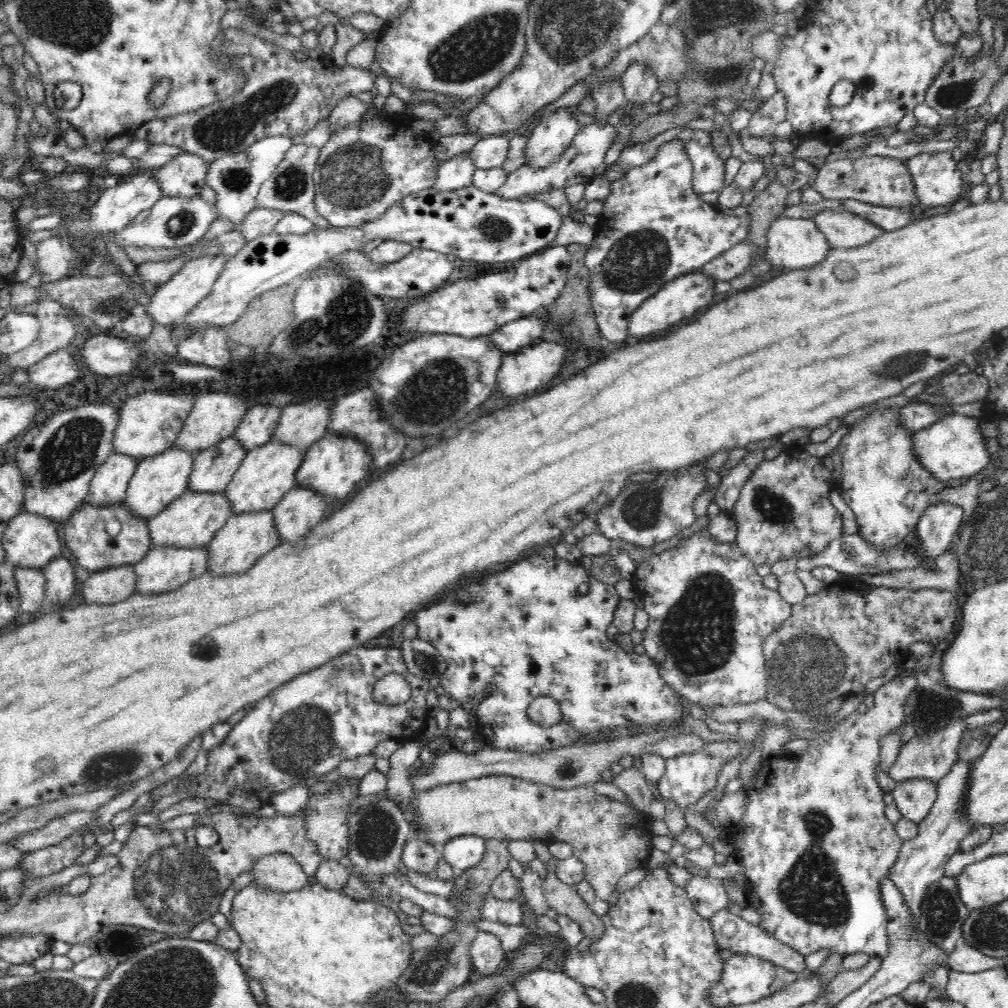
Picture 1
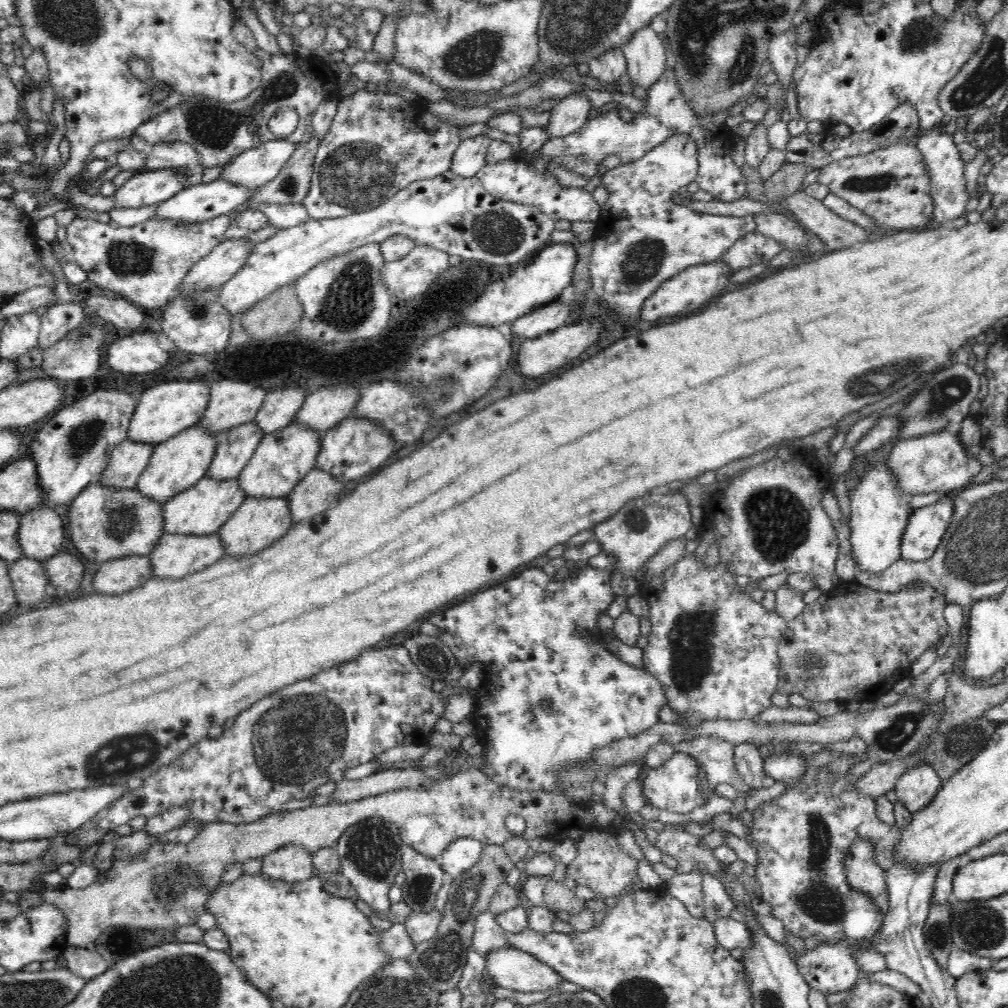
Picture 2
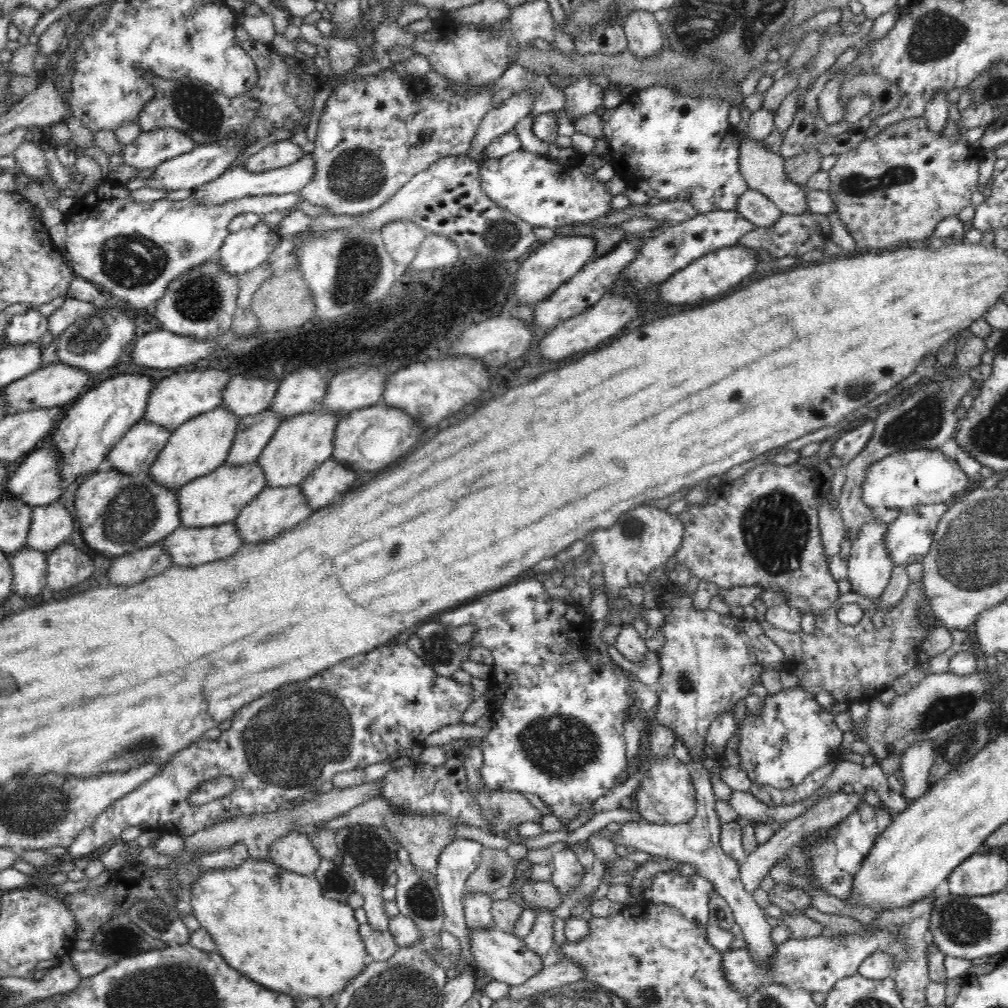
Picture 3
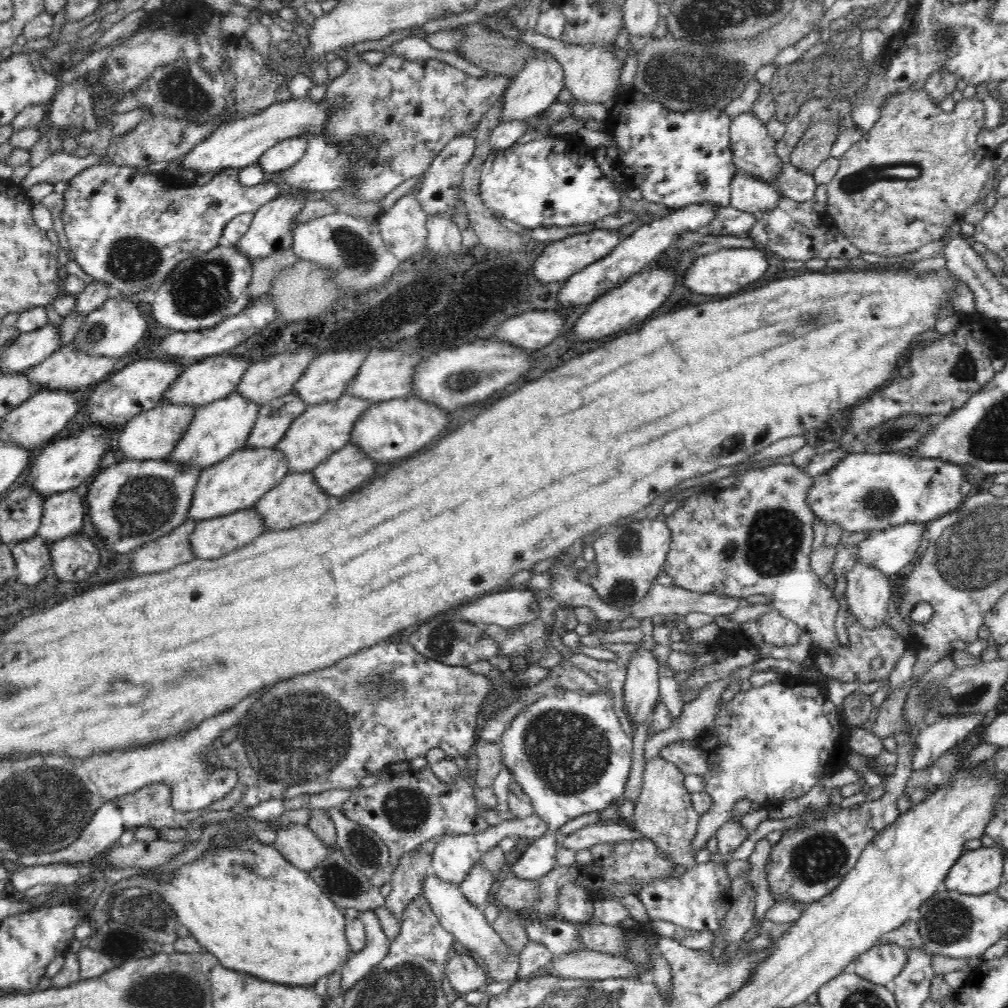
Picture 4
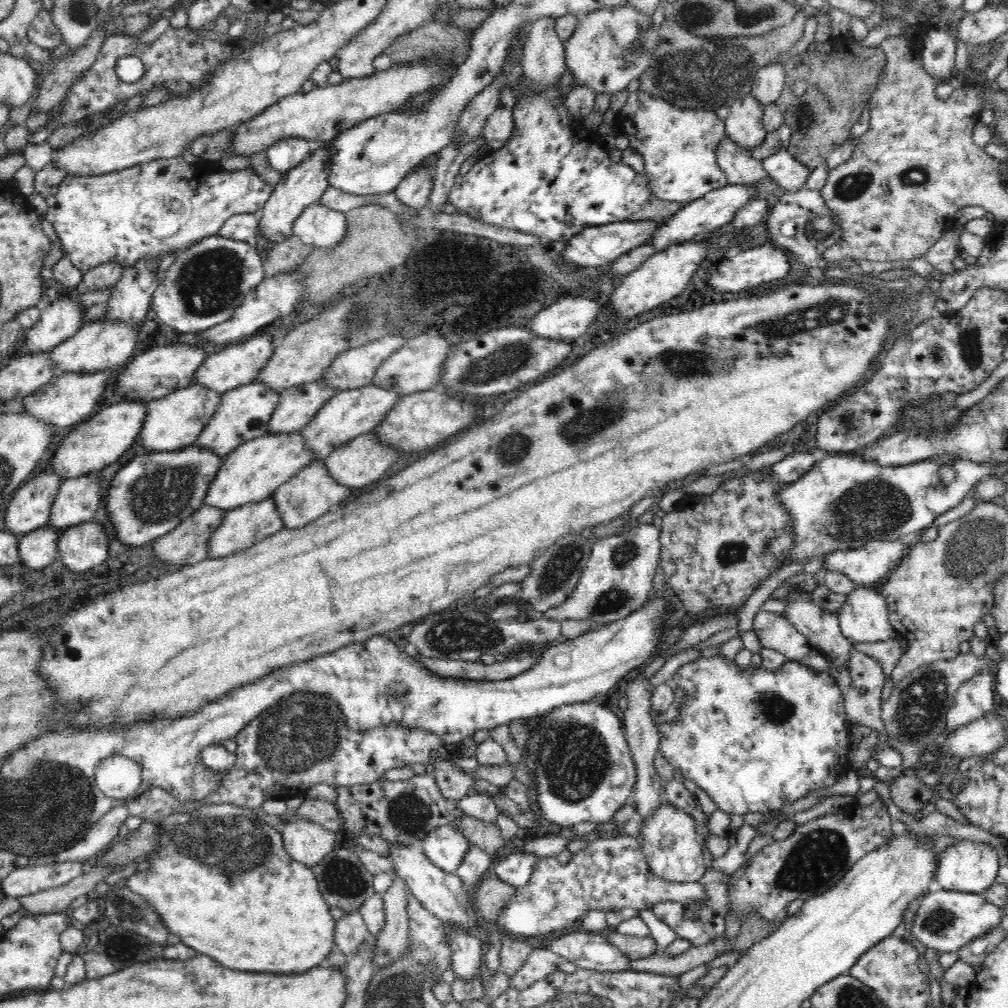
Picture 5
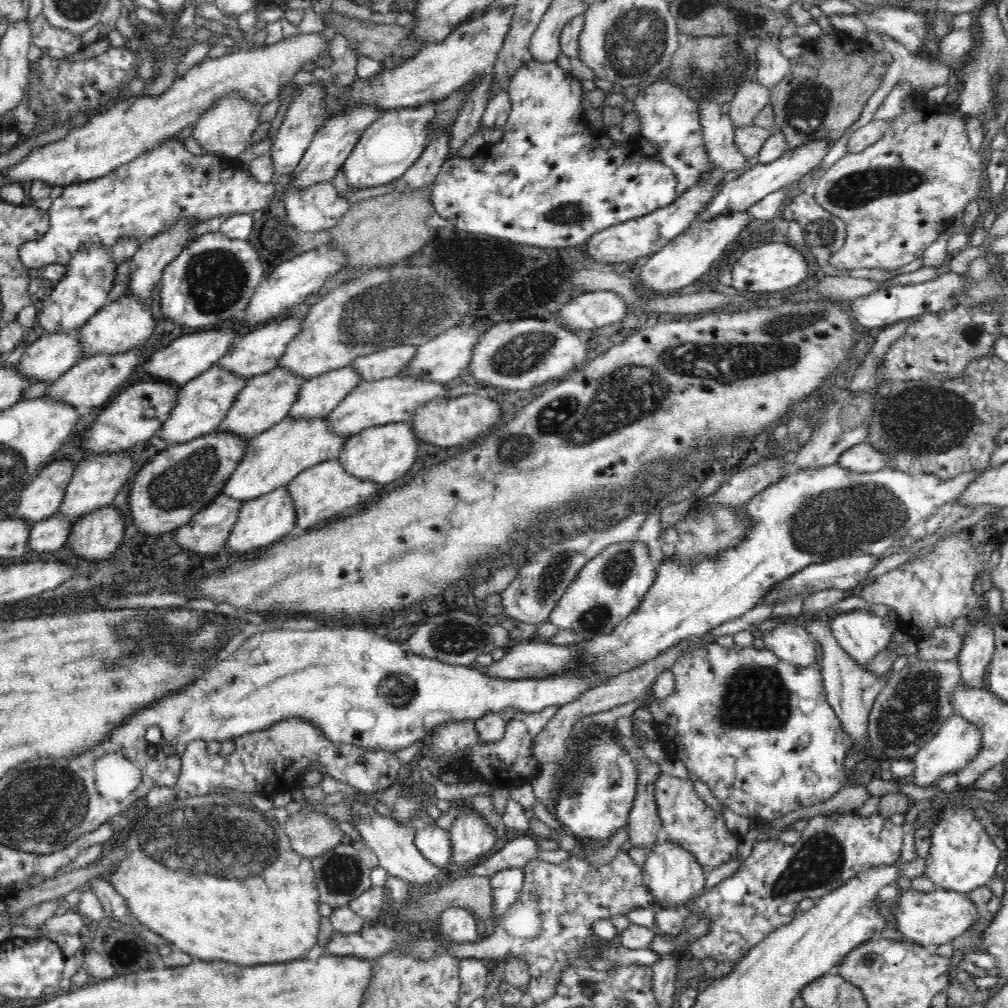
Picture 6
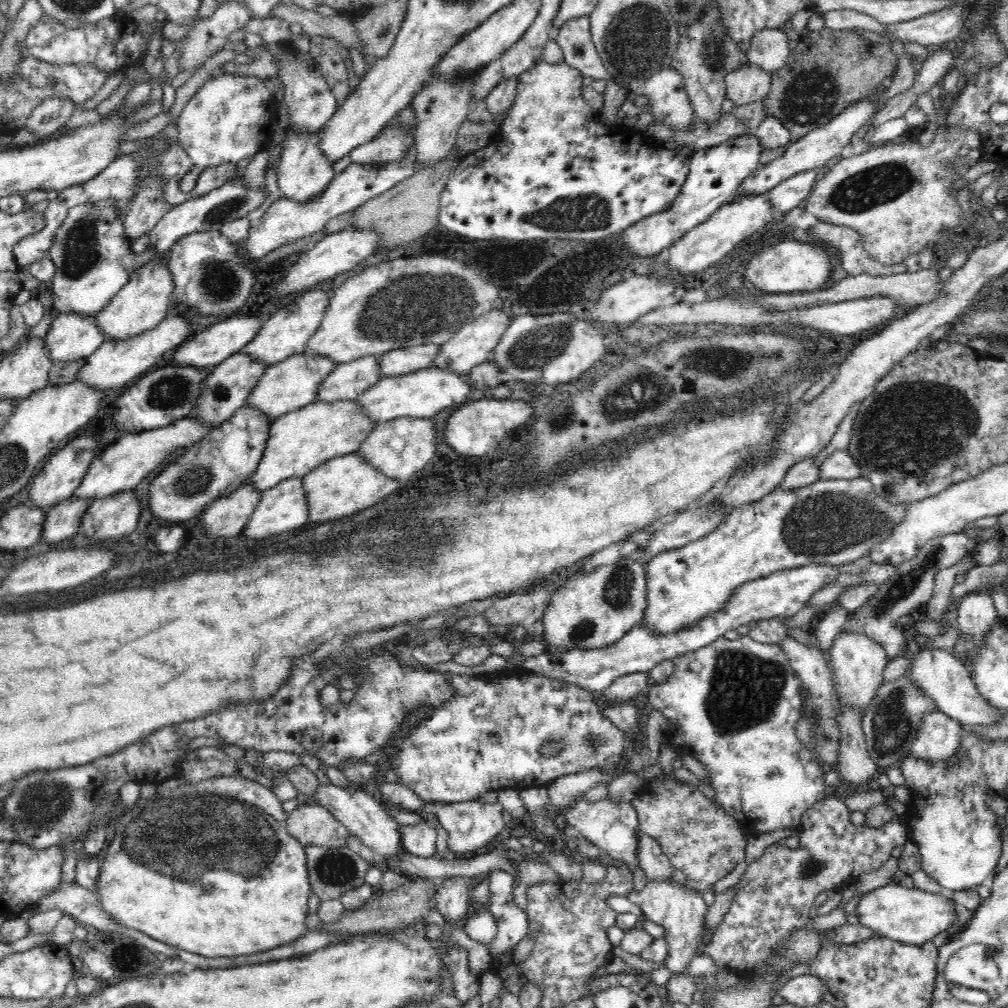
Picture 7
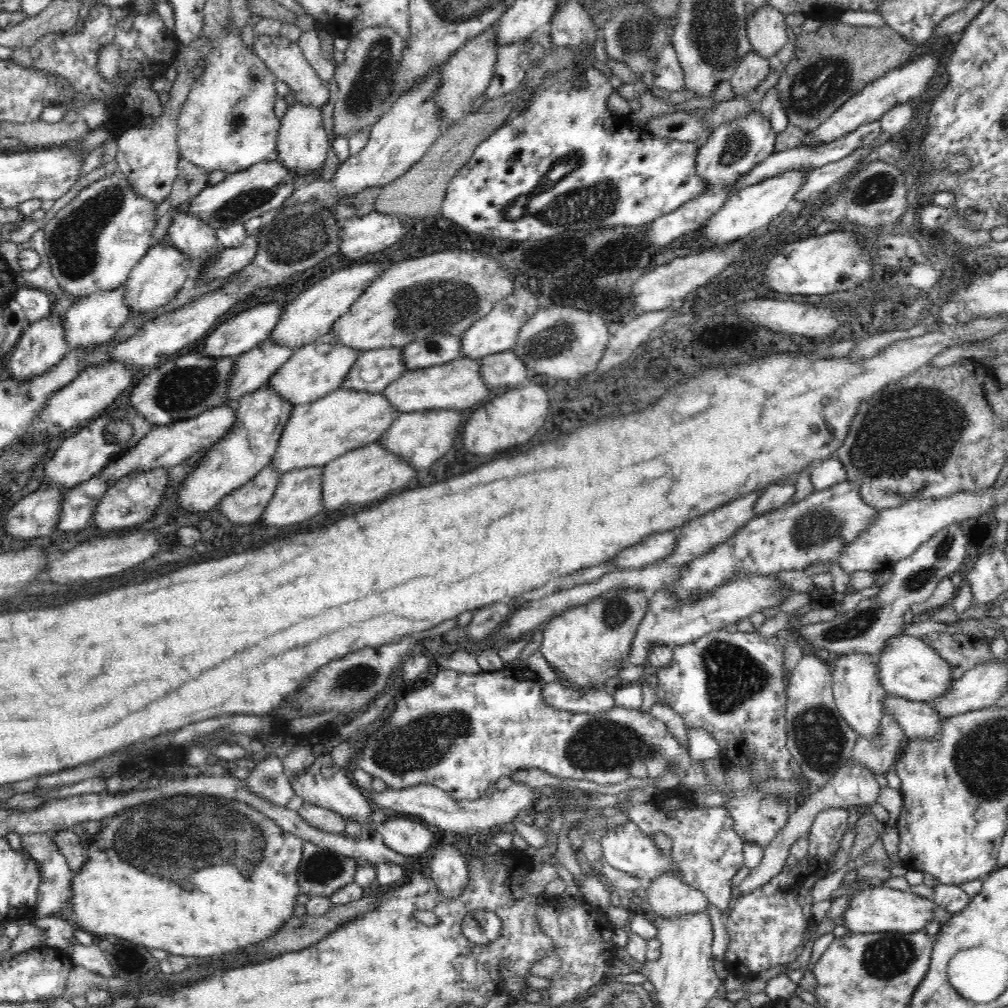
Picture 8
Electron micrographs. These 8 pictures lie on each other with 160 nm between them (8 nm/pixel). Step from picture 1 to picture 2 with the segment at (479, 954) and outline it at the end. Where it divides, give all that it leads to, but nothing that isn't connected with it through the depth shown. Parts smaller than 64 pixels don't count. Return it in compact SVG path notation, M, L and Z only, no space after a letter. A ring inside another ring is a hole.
M489 910L481 912L474 925L473 944L476 951L486 956L507 943L505 930L498 923L496 915Z

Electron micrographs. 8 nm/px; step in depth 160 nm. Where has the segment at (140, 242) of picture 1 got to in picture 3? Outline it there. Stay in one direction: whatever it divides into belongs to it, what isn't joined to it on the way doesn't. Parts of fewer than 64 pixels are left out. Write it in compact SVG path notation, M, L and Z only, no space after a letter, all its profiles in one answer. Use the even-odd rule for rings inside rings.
M313 153L305 154L301 160L288 167L275 168L274 170L260 173L248 172L246 167L240 165L232 167L224 172L222 176L218 176L216 180L194 189L190 199L196 199L198 203L204 203L204 205L217 205L226 201L238 200L243 196L299 193L312 180L314 174L316 174L316 160Z

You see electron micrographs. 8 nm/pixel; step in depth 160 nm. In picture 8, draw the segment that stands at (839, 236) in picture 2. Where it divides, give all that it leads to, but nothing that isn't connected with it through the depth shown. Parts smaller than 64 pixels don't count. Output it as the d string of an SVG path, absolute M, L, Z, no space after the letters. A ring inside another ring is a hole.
M754 49L750 50L743 59L740 59L740 64L730 80L734 94L745 96L756 89L761 82L764 82L768 72L770 72L768 59L756 53Z

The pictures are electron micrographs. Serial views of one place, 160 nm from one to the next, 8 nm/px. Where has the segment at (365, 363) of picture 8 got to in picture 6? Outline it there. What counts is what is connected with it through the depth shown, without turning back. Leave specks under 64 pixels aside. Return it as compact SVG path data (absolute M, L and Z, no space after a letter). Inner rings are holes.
M350 365L308 379L302 384L300 394L286 417L324 417L330 414L360 381L360 374Z

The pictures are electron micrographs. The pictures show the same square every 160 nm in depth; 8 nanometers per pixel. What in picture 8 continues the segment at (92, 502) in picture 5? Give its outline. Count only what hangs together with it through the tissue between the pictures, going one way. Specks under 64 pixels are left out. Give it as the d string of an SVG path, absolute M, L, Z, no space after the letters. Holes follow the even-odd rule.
M222 405L211 408L206 412L201 412L198 416L193 416L192 418L184 418L175 423L158 425L154 430L148 432L134 448L130 448L128 452L124 452L116 460L112 460L98 475L114 484L119 478L136 471L174 468L184 460L188 460L190 456L194 456L196 452L200 452L202 448L210 448L212 444L222 440L232 430L234 422L236 422L236 409L228 407L228 405Z

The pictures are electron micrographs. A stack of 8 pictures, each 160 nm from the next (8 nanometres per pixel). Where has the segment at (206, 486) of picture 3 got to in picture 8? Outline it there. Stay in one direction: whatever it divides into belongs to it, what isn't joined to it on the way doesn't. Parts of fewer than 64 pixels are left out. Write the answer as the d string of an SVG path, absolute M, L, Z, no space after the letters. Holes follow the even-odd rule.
M344 387L311 402L293 407L272 458L274 469L284 474L295 468L324 467L345 452L377 442L402 412L381 392L360 392Z

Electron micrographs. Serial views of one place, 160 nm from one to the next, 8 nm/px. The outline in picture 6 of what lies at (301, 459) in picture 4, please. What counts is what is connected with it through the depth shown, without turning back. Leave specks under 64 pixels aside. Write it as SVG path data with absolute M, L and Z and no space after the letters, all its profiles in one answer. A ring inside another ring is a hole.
M394 376L375 381L361 380L360 384L356 384L356 388L353 388L348 396L345 396L336 408L326 415L328 427L332 431L336 431L336 435L351 437L360 434L367 428L412 421L412 416L416 414L420 404L426 404L428 400L434 400L441 395L444 396L446 389L444 383L408 376Z

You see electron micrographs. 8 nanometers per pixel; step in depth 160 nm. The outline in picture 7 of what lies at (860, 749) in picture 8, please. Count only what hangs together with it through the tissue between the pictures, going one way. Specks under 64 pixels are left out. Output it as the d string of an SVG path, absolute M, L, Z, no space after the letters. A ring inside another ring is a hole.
M907 675L882 684L876 694L876 699L864 713L861 725L872 760L878 766L889 768L898 765L911 753L912 743L917 739L922 721L936 712L938 707L926 692L913 683L911 676Z

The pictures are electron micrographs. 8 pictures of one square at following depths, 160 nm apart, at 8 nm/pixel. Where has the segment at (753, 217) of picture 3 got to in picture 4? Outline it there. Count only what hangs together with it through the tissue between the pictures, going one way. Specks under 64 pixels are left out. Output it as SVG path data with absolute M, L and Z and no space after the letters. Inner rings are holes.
M737 168L731 182L731 205L734 208L754 213L754 216L760 217L768 209L774 208L779 198L780 193L776 191L774 185L770 185L770 183L756 177L756 175L748 175L746 171Z

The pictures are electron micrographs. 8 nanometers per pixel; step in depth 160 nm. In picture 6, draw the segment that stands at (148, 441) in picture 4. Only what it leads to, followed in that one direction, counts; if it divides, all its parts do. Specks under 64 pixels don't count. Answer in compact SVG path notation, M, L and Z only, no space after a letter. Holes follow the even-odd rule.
M214 363L209 370L179 388L176 406L172 408L168 420L158 430L157 436L166 440L170 445L179 445L216 431L218 426L224 422L228 410L232 408L246 380L246 377L237 376L225 370L224 367L220 367L218 363Z

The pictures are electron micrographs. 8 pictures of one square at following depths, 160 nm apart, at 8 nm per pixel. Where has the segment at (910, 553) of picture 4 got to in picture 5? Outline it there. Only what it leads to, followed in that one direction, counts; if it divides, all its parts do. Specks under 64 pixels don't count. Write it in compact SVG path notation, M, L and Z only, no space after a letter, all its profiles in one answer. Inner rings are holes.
M872 540L862 548L838 550L827 554L824 570L840 572L860 586L877 583L906 558L911 545L901 540Z

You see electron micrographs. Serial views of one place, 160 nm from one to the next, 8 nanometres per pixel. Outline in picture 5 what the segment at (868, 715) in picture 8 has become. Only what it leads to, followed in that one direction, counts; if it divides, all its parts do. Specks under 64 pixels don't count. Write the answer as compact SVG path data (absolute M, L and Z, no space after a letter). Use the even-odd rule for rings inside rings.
M870 585L857 586L847 596L837 618L852 645L884 642L898 636L889 622L888 602Z

